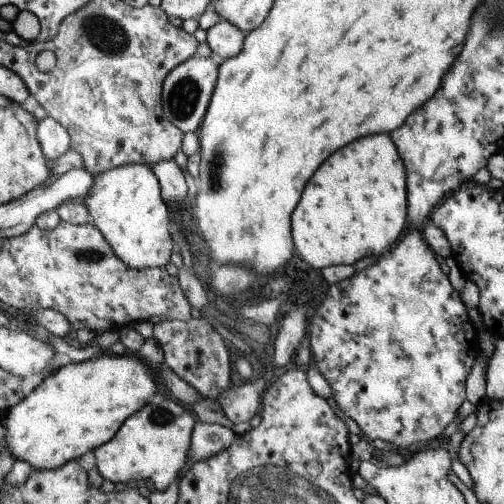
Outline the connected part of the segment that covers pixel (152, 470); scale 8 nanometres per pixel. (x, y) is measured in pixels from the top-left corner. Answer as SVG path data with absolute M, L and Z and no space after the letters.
M170 400L162 402L160 406L150 406L148 403L140 412L126 420L109 443L102 444L94 451L98 472L104 480L116 484L145 480L157 491L166 490L186 462L192 426L194 418L182 404Z

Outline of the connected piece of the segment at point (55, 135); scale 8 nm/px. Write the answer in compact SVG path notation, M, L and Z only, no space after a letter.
M46 117L40 120L39 140L41 148L45 150L50 160L58 160L62 154L66 154L71 149L71 138L68 130L52 117Z

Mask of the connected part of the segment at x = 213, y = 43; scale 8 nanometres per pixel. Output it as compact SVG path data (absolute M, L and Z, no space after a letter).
M220 20L207 32L207 42L214 54L224 60L242 52L246 33L227 20Z

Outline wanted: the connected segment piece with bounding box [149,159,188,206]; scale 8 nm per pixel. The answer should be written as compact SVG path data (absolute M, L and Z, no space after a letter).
M174 159L162 160L160 164L149 164L157 174L161 183L161 192L170 204L183 206L186 198L186 178L184 172L178 168Z

